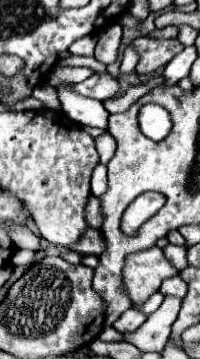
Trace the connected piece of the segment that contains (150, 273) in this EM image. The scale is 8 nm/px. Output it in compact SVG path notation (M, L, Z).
M152 247L126 258L122 271L124 291L134 305L141 304L160 289L166 277L178 275L178 269L166 259L160 247Z

